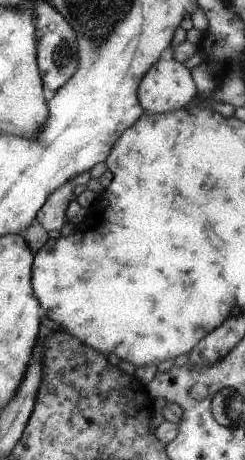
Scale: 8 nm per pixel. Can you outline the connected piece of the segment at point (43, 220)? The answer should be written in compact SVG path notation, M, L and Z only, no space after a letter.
M69 182L63 183L56 187L45 198L43 205L35 213L34 221L39 222L39 225L48 231L55 231L67 222L65 218L65 209L67 204L76 197L73 195L73 186Z

